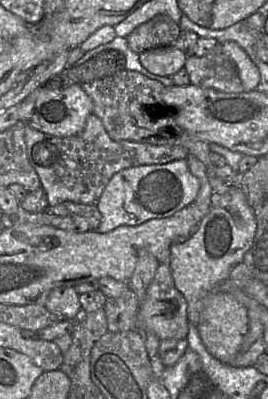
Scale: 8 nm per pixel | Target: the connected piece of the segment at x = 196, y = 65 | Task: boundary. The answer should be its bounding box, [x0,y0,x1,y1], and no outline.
[184,43,244,93]

